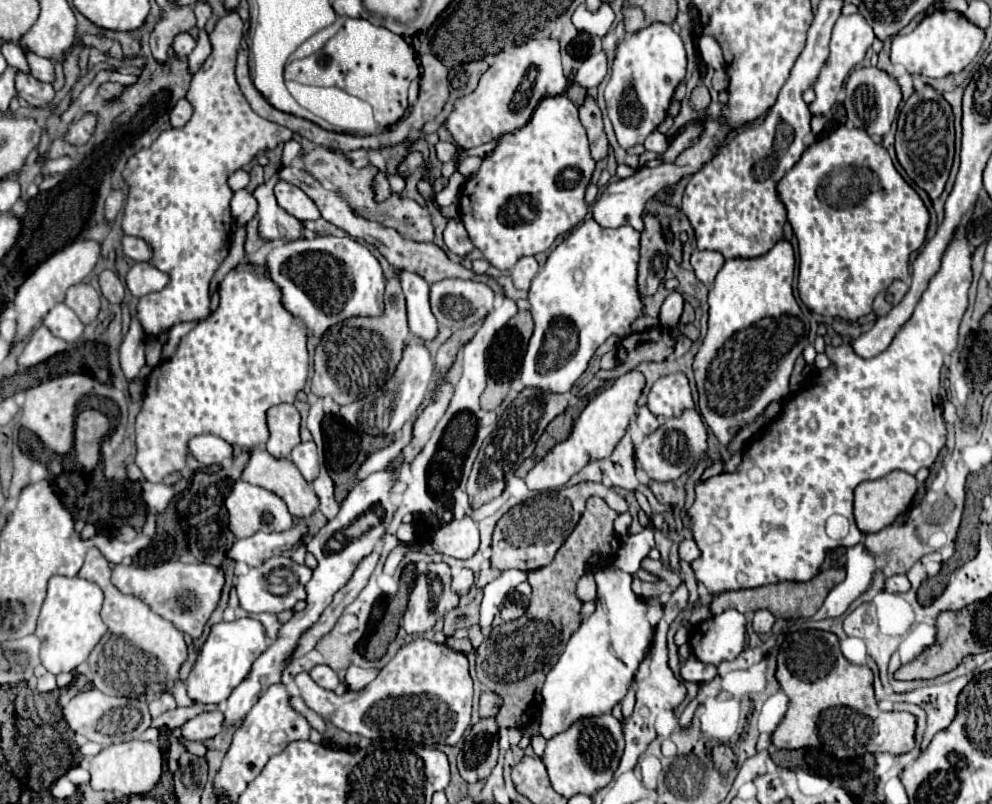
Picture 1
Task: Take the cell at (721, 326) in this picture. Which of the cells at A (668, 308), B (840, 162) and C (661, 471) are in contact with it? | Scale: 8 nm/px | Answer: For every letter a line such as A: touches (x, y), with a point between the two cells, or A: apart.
A: apart
B: touches (798, 300)
C: touches (701, 417)

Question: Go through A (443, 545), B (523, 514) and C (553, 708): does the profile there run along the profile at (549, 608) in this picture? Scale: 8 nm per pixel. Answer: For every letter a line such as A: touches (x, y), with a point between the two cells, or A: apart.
A: apart
B: touches (575, 527)
C: touches (548, 672)

